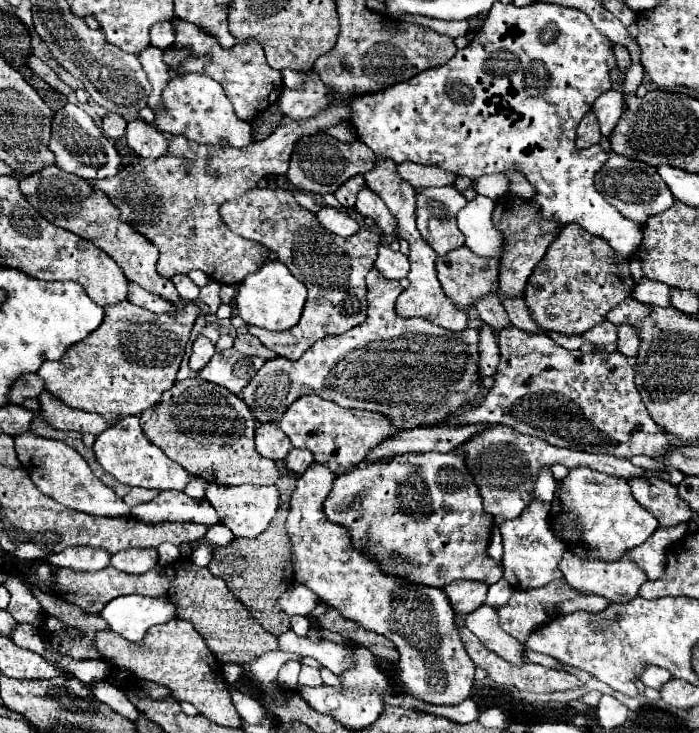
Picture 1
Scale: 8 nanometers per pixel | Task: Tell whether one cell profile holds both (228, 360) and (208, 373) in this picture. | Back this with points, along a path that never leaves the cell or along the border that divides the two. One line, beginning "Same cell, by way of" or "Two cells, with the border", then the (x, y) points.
Same cell, by way of (218, 368)

